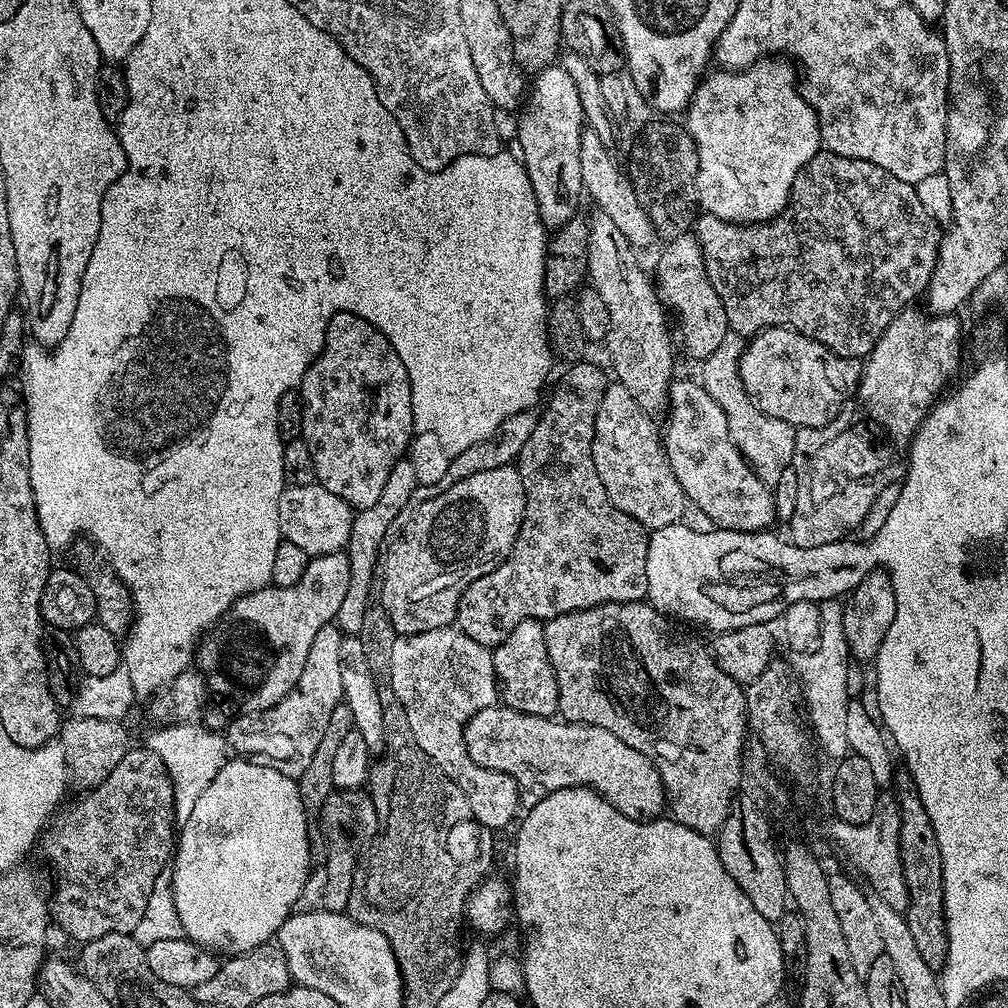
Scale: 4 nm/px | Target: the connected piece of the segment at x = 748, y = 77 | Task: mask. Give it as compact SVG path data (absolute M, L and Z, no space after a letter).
M765 58L755 60L748 68L739 70L716 70L711 74L705 75L696 93L692 96L692 101L688 103L686 109L686 127L689 134L697 146L698 152L698 172L696 176L696 194L699 207L707 215L717 216L723 220L729 220L732 224L762 224L780 215L788 207L788 199L794 186L794 178L800 173L800 168L810 162L816 153L821 151L820 143L820 123L816 117L816 111L808 105L804 98L804 93L798 87L798 68L791 59L788 58Z

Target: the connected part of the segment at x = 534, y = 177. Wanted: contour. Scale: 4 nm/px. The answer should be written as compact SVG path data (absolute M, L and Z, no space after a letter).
M555 64L540 70L535 75L534 88L530 90L523 110L519 115L519 134L517 145L522 148L522 166L530 178L531 188L534 190L539 206L540 220L545 227L556 230L577 215L577 206L582 200L583 184L581 182L581 166L579 163L579 151L581 150L581 134L584 131L585 119L578 88L570 74Z

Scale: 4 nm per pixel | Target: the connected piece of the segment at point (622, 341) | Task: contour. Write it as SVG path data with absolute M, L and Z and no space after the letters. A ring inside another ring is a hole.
M596 210L593 211L593 216L589 215L587 217L588 222L588 275L587 279L590 281L590 286L594 290L598 290L598 295L603 298L606 302L607 308L610 310L610 330L608 331L608 338L606 341L606 347L608 347L608 356L612 359L612 368L616 371L615 379L622 386L626 386L626 390L630 390L630 398L634 398L634 402L638 402L638 406L642 409L643 412L647 412L649 414L657 414L656 412L663 413L665 409L668 408L668 391L672 389L672 381L674 379L674 373L672 371L676 368L676 360L672 357L672 340L674 344L674 338L668 334L668 326L670 324L669 319L668 322L664 318L666 317L666 310L662 305L662 301L660 295L658 293L658 289L650 279L649 273L648 276L644 273L644 268L640 265L640 260L638 257L637 249L632 247L632 243L628 241L626 238L626 234L622 234L622 230L618 230L618 225L614 223L612 219L610 219L610 214L606 214L605 212Z

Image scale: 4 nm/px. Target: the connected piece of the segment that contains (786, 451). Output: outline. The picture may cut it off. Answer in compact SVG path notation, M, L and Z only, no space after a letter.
M729 330L722 343L702 362L702 383L710 398L722 406L726 414L726 426L730 426L730 438L746 458L749 466L766 485L773 486L792 468L792 455L796 449L797 429L782 418L770 418L746 394L740 377L740 359L744 353L745 337Z

